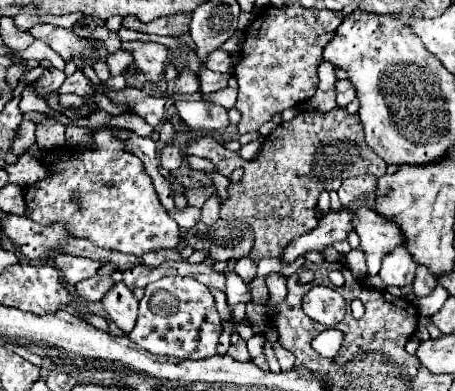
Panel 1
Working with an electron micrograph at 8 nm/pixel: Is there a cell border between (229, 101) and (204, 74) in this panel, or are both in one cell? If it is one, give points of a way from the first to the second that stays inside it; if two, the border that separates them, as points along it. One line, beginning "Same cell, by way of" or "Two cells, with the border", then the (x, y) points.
Two cells, with the border (203, 94), (216, 93), (228, 87)

